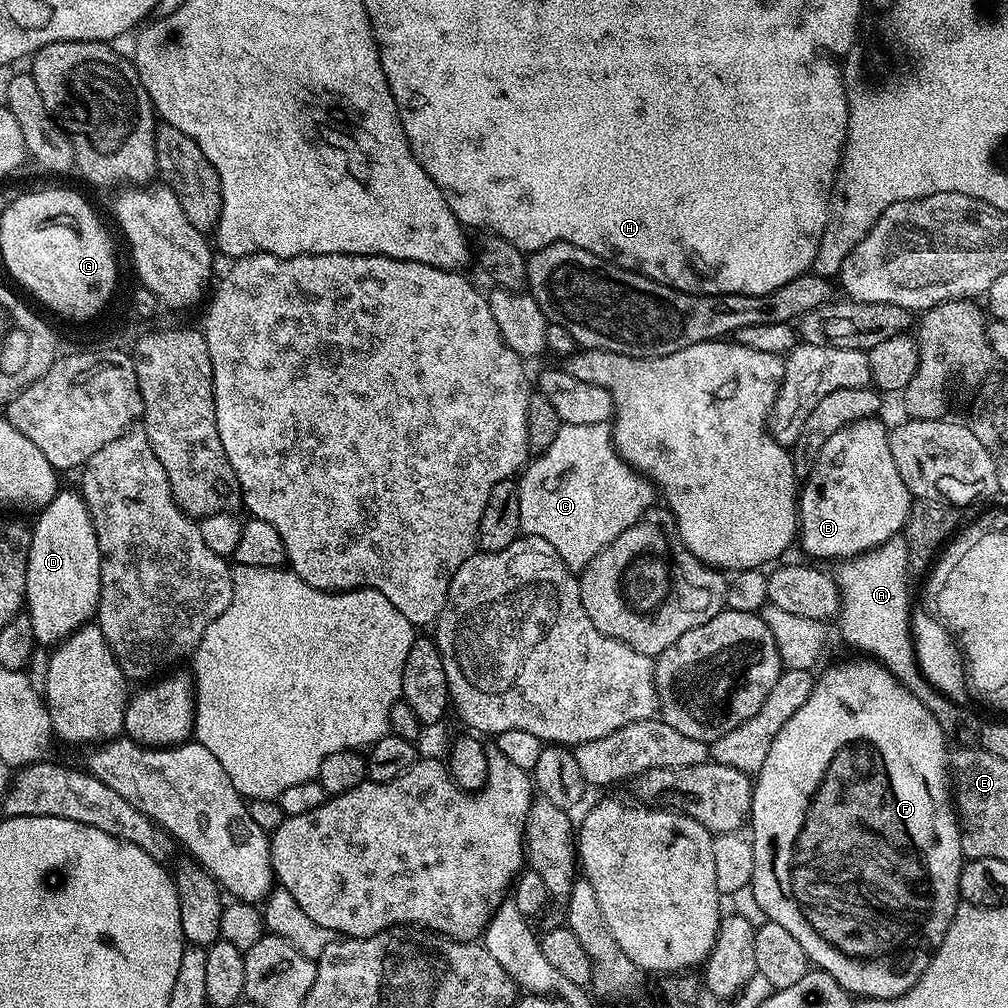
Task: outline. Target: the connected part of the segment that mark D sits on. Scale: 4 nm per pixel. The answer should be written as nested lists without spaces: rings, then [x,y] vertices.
[[[64,490],[57,491],[53,500],[44,508],[39,509],[36,520],[36,525],[31,525],[30,531],[32,533],[32,541],[30,542],[30,550],[28,551],[28,565],[26,566],[26,590],[24,591],[24,599],[26,601],[26,613],[32,620],[33,634],[35,636],[35,643],[40,646],[55,646],[60,641],[65,640],[71,632],[77,632],[79,628],[83,628],[85,624],[89,623],[96,615],[96,604],[100,600],[100,547],[98,546],[98,538],[96,531],[92,525],[92,519],[88,513],[88,507],[84,501],[83,495],[79,491],[64,492]]]

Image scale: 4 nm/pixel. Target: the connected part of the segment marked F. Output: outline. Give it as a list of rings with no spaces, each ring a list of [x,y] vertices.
[[[872,658],[836,664],[815,677],[812,693],[798,706],[790,722],[778,730],[770,754],[755,773],[752,785],[750,827],[754,834],[754,874],[750,893],[767,919],[778,922],[798,938],[809,961],[819,971],[830,974],[853,997],[869,996],[872,1002],[893,1000],[906,994],[918,982],[956,913],[960,898],[960,825],[950,803],[950,752],[944,749],[945,729],[910,690],[903,687],[885,666]]]

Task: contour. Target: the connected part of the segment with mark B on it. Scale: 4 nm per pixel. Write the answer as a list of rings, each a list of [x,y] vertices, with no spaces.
[[[880,418],[856,420],[850,426],[838,430],[838,434],[834,434],[834,438],[830,438],[830,442],[826,442],[826,446],[822,446],[822,450],[816,456],[798,492],[798,544],[801,544],[813,556],[813,558],[811,557],[813,561],[824,562],[820,560],[832,560],[835,556],[837,556],[835,560],[840,562],[849,560],[853,556],[862,555],[864,552],[878,547],[892,537],[899,537],[901,535],[904,524],[908,521],[908,512],[913,506],[914,497],[908,491],[906,482],[902,482],[902,474],[898,474],[898,466],[894,466],[894,458],[890,455],[890,446],[888,445],[888,434],[889,429],[887,427],[884,428],[884,424],[880,421]]]

